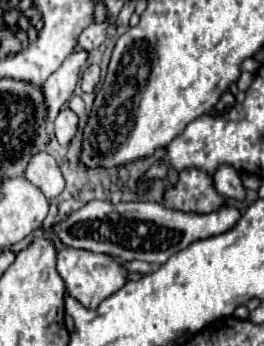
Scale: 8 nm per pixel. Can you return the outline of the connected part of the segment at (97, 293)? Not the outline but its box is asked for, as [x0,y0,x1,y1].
[57,248,127,308]

